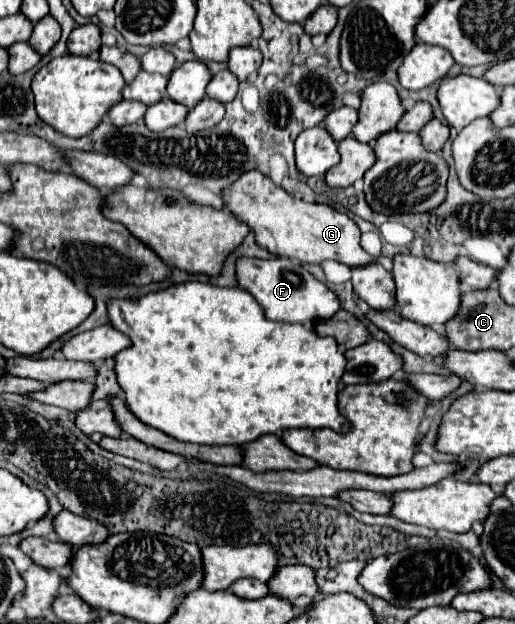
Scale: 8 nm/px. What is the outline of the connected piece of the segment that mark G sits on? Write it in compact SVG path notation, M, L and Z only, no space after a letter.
M251 170L245 172L235 184L231 184L223 198L227 200L227 210L233 212L241 222L245 222L257 236L257 244L267 248L271 254L297 260L301 264L321 264L325 260L337 260L351 268L367 266L379 260L361 248L361 232L357 224L331 206L305 202L287 194L283 188L275 186L265 174Z

